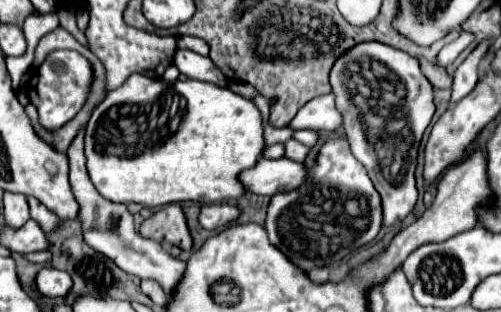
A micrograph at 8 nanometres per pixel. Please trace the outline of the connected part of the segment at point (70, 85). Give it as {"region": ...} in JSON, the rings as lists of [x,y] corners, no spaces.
{"region":[[[66,49],[52,51],[46,63],[40,65],[40,69],[30,79],[28,85],[28,97],[30,103],[36,105],[38,109],[40,125],[54,131],[60,129],[64,123],[68,123],[68,119],[72,119],[84,105],[86,95],[90,91],[90,83],[92,83],[90,63],[78,51],[66,51]]]}

